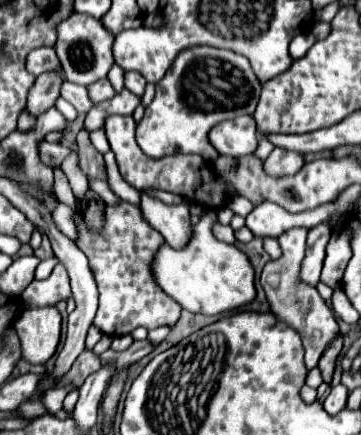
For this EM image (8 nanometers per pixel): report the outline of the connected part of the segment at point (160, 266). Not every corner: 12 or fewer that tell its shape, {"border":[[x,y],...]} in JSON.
{"border":[[201,216],[189,244],[163,242],[151,274],[207,316],[255,298],[253,268]]}

